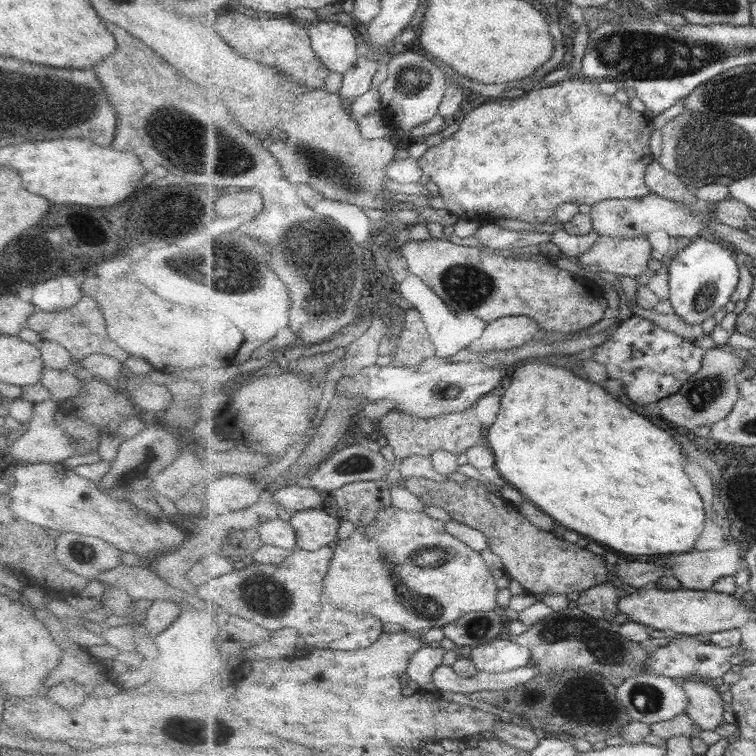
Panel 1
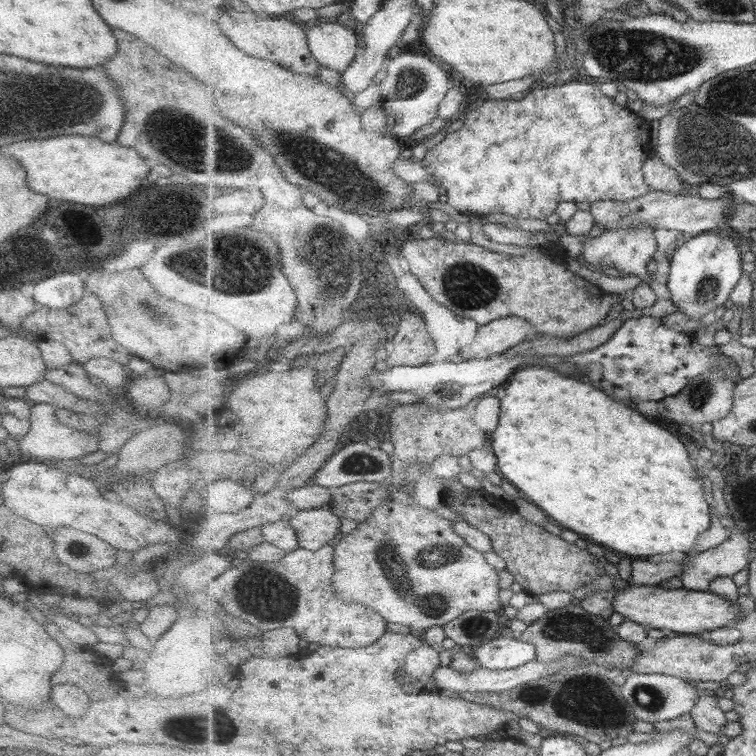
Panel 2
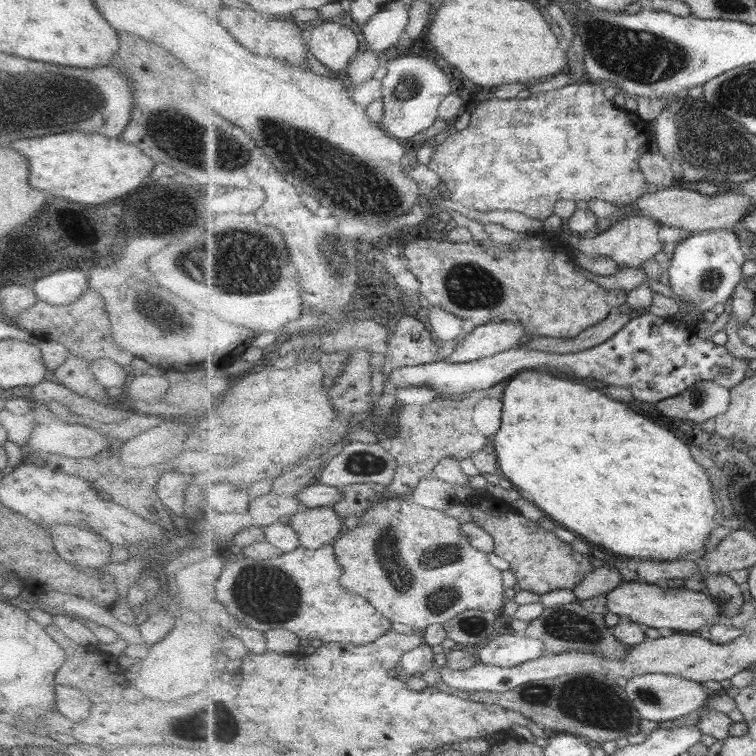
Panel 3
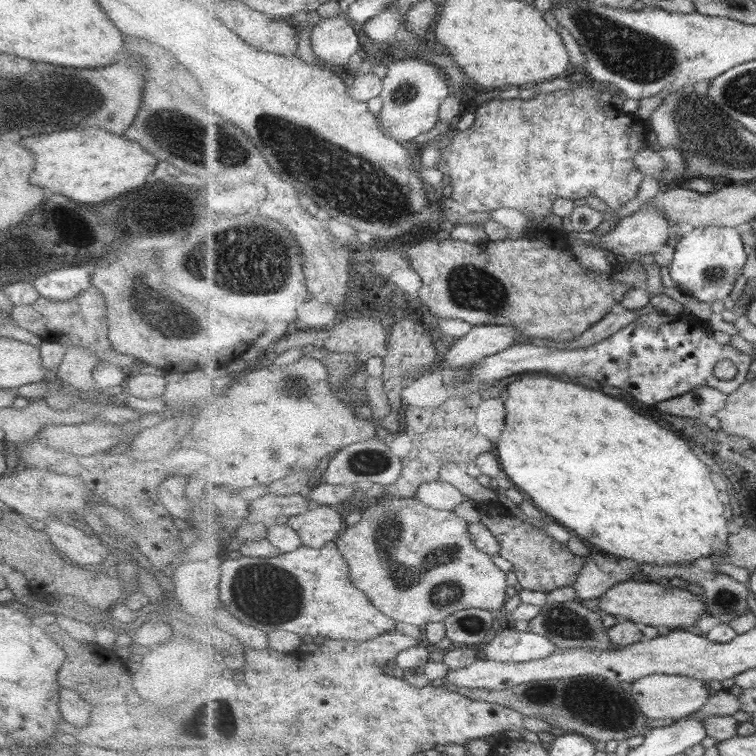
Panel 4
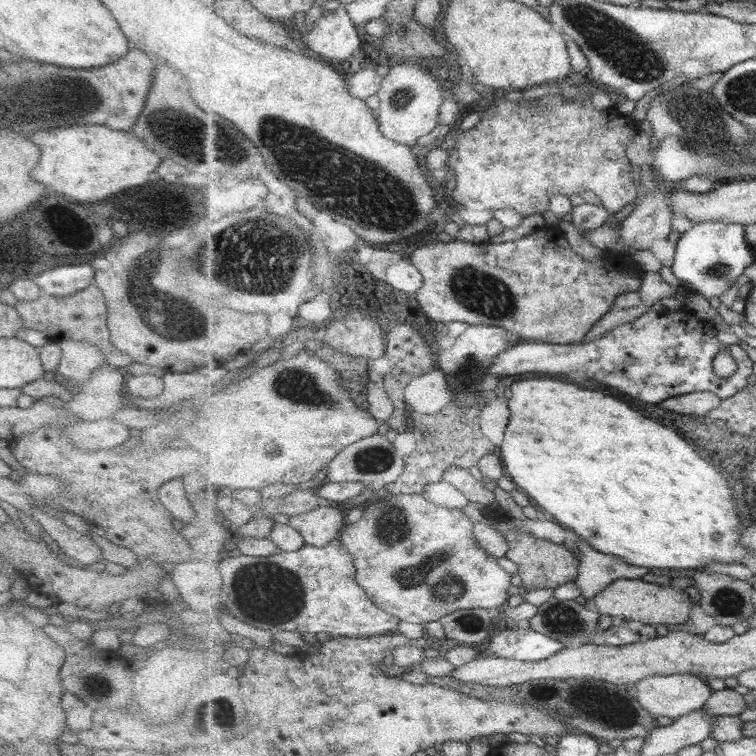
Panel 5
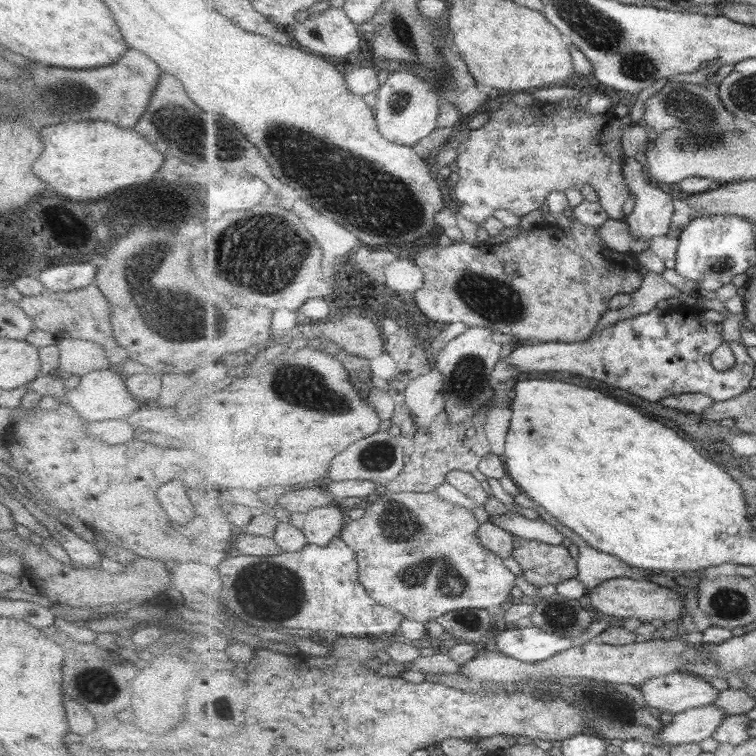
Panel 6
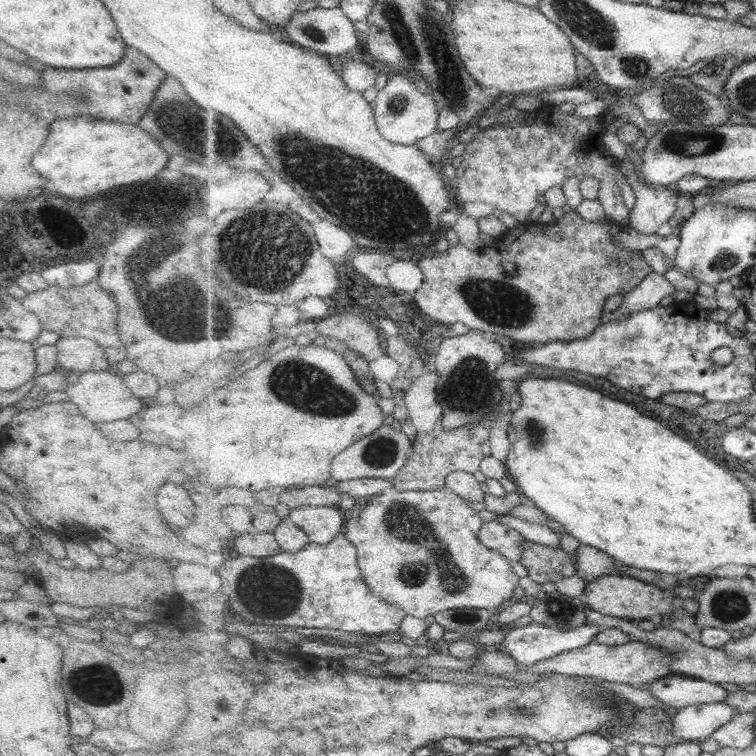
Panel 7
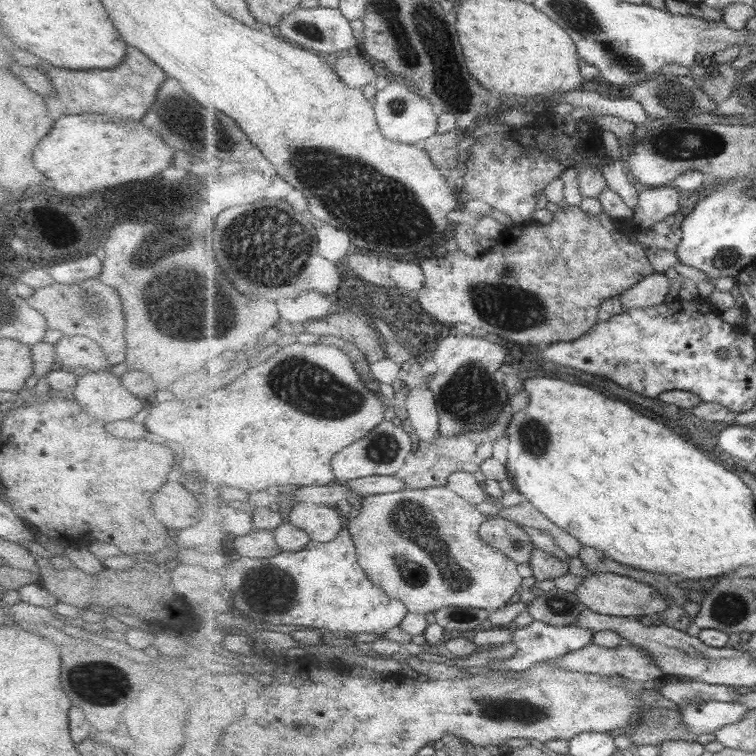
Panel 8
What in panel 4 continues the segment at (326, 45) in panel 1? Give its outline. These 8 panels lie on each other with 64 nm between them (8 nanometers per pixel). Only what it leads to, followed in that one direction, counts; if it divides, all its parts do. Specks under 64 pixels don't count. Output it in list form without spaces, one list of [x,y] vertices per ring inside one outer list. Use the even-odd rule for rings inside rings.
[[[340,10],[340,13],[332,18],[321,19],[311,32],[311,48],[317,56],[317,60],[323,65],[333,68],[335,64],[347,64],[349,60],[355,60],[361,48],[359,36],[353,30],[353,26],[349,24],[349,13]]]

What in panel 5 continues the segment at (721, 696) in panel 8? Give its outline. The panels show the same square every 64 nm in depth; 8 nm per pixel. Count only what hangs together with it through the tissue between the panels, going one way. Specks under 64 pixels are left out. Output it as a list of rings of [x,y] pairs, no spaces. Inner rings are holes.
[[[677,673],[669,676],[645,677],[636,685],[634,694],[641,705],[651,711],[655,717],[667,716],[675,720],[693,711],[702,710],[713,692],[714,690],[703,677]]]

